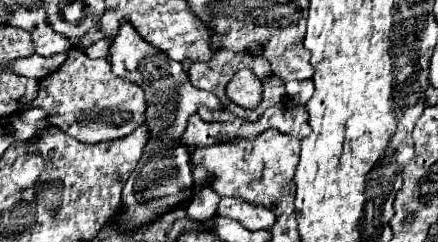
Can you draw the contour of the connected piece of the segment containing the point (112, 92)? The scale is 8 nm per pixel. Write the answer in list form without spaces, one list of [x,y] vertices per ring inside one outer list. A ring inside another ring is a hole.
[[[80,49],[70,51],[66,63],[54,75],[42,79],[40,93],[24,109],[28,109],[28,107],[42,107],[42,109],[50,111],[50,123],[60,127],[64,133],[72,135],[74,139],[78,139],[82,143],[102,143],[102,141],[112,141],[112,139],[118,139],[118,137],[126,137],[136,127],[140,127],[144,123],[144,117],[146,117],[146,99],[144,99],[142,87],[112,75],[108,59],[90,59]]]

